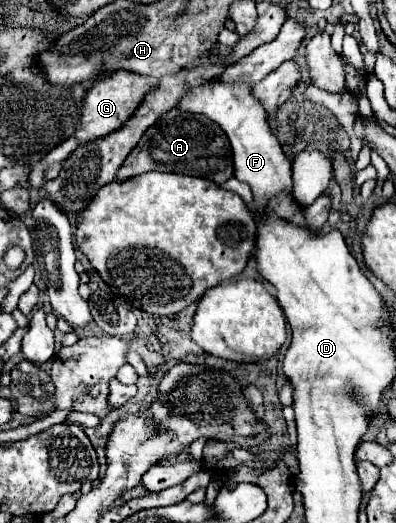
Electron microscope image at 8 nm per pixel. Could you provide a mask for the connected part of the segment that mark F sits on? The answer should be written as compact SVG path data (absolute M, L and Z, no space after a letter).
M213 76L207 82L195 86L195 90L189 90L179 100L179 110L205 114L223 128L233 148L235 178L251 186L255 204L259 208L267 208L267 202L279 192L291 192L291 162L285 158L281 144L267 122L267 112L263 106L259 106L259 102L255 102L251 86L225 86L223 82L215 82L215 78L219 76Z

